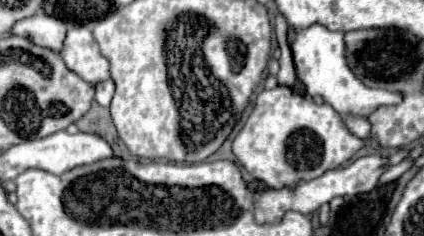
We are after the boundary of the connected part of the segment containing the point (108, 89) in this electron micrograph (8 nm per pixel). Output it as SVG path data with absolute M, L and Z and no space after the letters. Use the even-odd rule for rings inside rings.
M111 79L101 81L99 85L95 85L95 101L97 101L99 105L103 105L103 107L107 107L107 105L111 103L113 93L115 93L115 85L113 85Z

